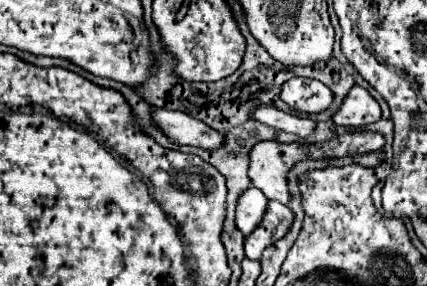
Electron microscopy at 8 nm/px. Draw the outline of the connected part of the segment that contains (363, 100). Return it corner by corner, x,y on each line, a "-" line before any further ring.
353,86
347,98
343,100
343,106
333,116
333,122
339,126
353,126
353,128
365,128
367,124
373,124
381,118
381,108
377,100
361,86

